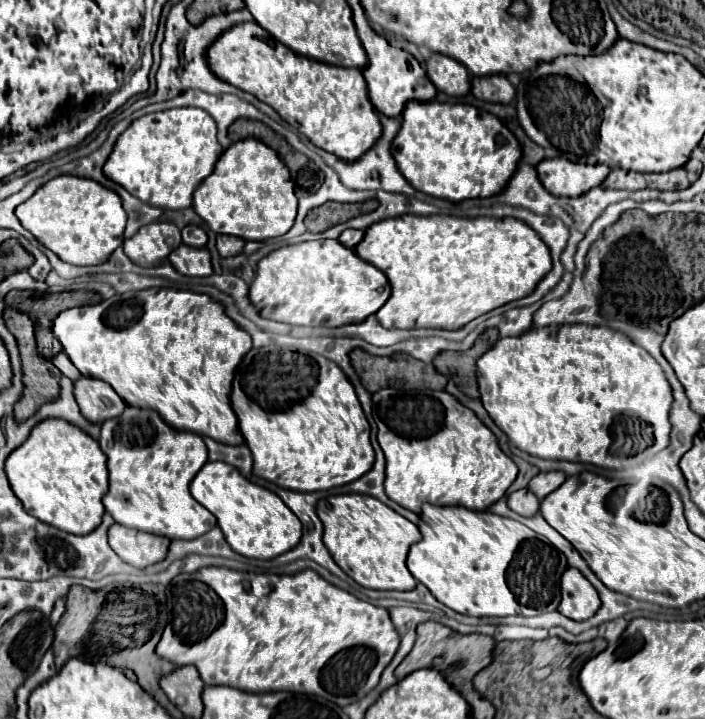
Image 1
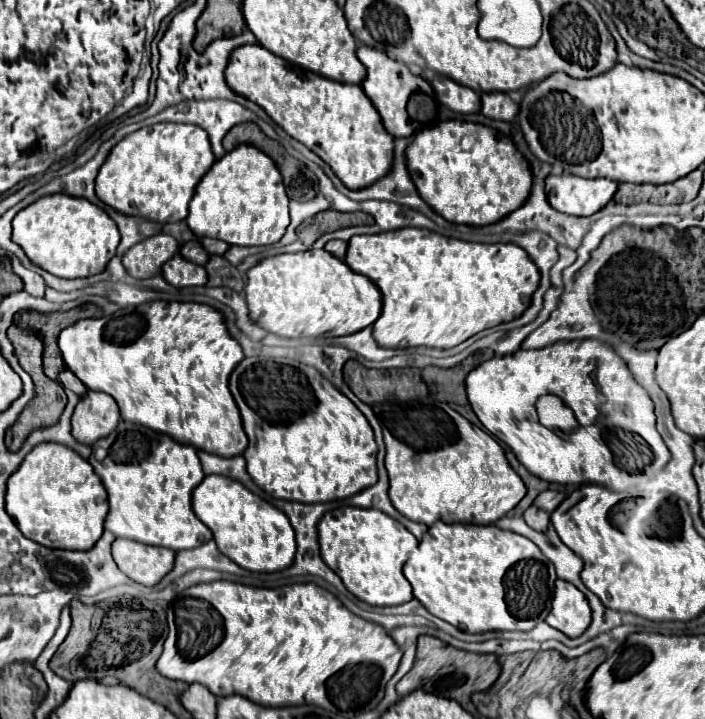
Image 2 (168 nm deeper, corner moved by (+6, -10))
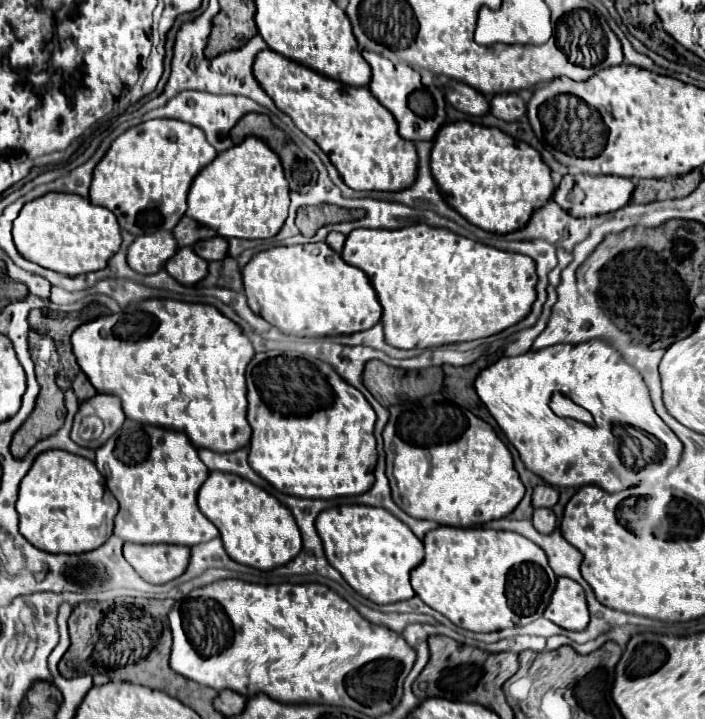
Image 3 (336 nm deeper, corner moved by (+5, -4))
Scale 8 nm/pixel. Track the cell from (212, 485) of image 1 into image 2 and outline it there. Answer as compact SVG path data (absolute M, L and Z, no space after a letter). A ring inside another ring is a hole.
M220 475L204 477L204 481L194 489L192 509L214 533L218 549L236 565L256 573L274 573L292 565L296 541L288 517L268 501L248 491L242 483Z

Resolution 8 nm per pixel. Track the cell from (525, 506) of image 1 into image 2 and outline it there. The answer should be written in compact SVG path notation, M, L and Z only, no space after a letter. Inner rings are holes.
M532 505L528 511L524 511L524 521L536 531L546 531L550 525L550 513Z

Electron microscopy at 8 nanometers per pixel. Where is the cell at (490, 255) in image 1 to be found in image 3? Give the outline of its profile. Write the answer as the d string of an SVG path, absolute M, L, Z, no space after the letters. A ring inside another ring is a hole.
M425 223L395 231L353 229L347 235L341 257L345 259L345 263L365 271L371 279L383 307L381 323L387 343L399 349L439 347L495 335L521 321L531 311L531 305L535 301L537 273L535 261L531 261L531 257L501 251L467 237L459 237L449 229L429 227Z

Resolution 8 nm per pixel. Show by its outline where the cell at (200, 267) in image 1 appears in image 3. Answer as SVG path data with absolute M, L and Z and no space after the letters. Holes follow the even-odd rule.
M181 247L167 261L165 271L181 285L195 285L207 275L207 261L197 257L191 247Z

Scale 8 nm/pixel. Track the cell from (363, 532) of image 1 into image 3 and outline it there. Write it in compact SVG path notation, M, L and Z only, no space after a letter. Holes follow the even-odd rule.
M367 505L331 507L319 513L317 533L329 563L359 595L379 605L411 599L415 595L409 583L409 573L423 559L423 543L389 511Z

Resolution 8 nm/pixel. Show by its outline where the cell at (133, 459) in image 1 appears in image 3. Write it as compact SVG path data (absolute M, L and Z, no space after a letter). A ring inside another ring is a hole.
M127 419L95 453L95 465L105 477L105 485L119 501L113 533L123 541L191 547L219 535L217 527L197 507L197 489L209 471L187 435Z

